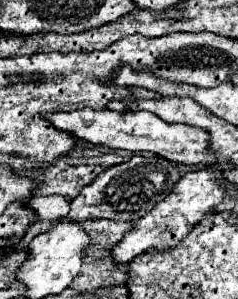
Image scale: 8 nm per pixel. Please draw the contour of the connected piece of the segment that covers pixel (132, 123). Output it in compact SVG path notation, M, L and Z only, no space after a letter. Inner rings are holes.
M82 108L74 112L54 112L52 116L48 116L48 120L56 128L70 132L76 138L88 140L92 144L104 144L114 150L124 148L130 152L152 152L176 164L190 166L216 162L216 158L212 158L212 152L208 152L208 136L204 136L204 132L200 132L198 128L188 128L186 124L168 124L158 116L152 116L152 112L94 112L92 108Z

